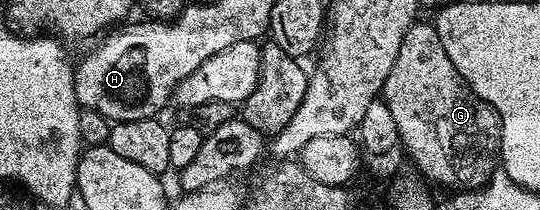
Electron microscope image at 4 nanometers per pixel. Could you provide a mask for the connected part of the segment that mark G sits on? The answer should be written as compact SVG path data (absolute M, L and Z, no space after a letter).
M420 23L410 25L406 30L406 38L402 38L398 58L394 58L394 66L384 83L383 102L390 106L402 148L408 151L409 158L416 163L415 171L425 181L444 184L449 180L452 184L461 184L458 186L464 190L482 188L498 160L500 116L492 105L474 94L472 87L458 74L454 62L446 58L446 50L442 50L442 38L438 38L435 23Z

